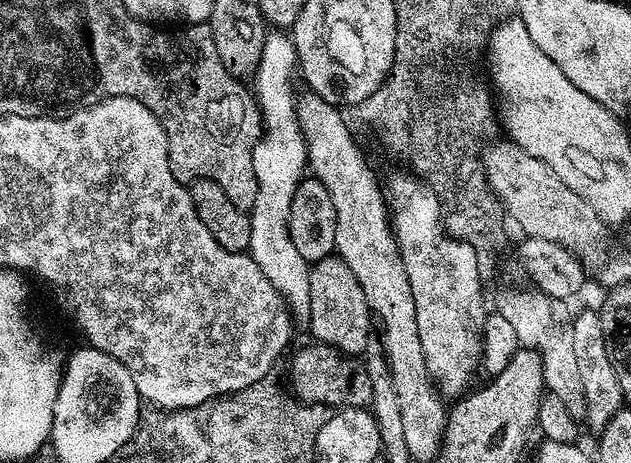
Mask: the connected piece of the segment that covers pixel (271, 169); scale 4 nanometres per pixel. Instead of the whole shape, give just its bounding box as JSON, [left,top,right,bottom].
[249,33,311,323]

